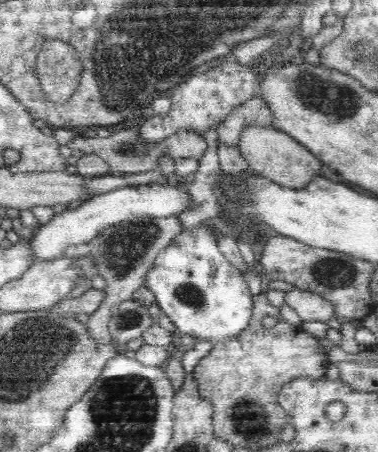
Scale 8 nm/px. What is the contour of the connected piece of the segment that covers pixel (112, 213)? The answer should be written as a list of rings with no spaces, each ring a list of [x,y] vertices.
[[[154,182],[151,184],[121,187],[112,192],[107,192],[107,194],[95,195],[91,200],[87,200],[87,202],[75,208],[75,210],[67,209],[53,215],[47,223],[42,224],[38,232],[33,234],[31,245],[33,245],[33,253],[37,255],[37,262],[35,262],[35,264],[38,264],[41,260],[47,262],[57,259],[69,246],[84,246],[91,242],[97,234],[101,234],[107,226],[113,226],[113,224],[133,220],[134,218],[175,218],[177,214],[188,214],[191,206],[193,206],[193,201],[191,201],[191,197],[189,197],[189,194],[185,191],[183,184],[171,186],[168,183],[166,185],[160,185]]]

